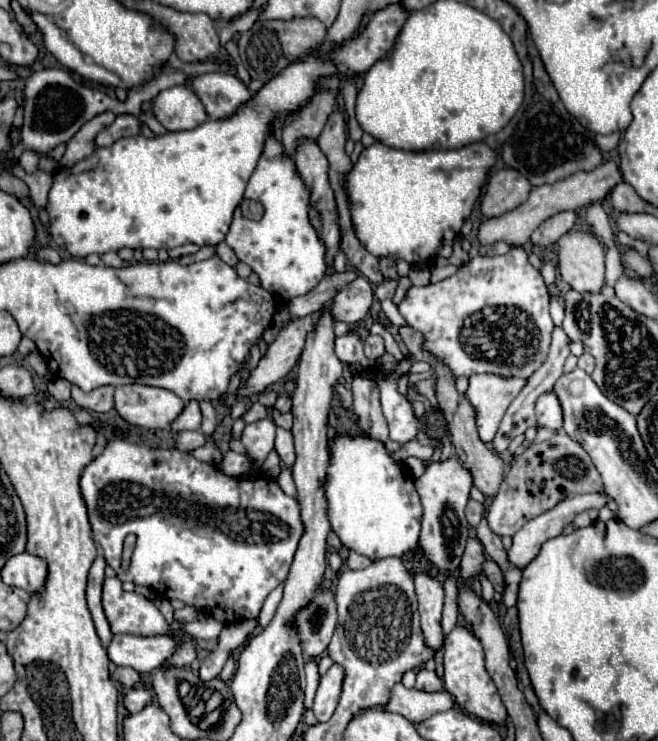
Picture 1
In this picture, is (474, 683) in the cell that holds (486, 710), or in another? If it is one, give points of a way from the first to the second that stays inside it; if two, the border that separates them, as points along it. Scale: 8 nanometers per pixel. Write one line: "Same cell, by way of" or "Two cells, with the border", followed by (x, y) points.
Same cell, by way of (481, 711)

